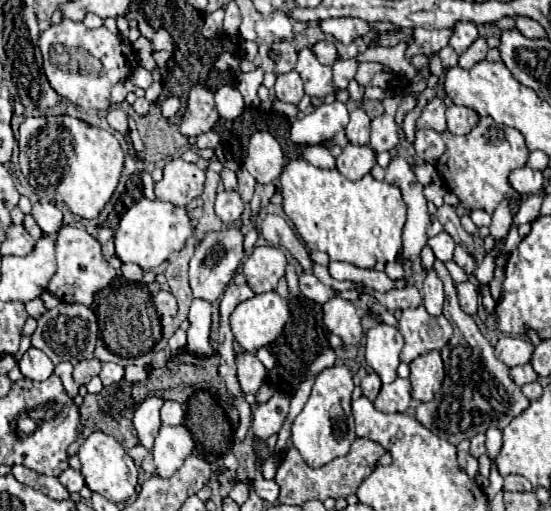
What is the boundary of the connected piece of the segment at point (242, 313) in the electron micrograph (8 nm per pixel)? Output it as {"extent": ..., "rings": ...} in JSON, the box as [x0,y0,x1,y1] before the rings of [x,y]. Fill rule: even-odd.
{"extent":[230,290,288,352],"rings":[[[272,290],[238,304],[230,316],[230,328],[244,350],[256,352],[258,348],[274,342],[288,320],[288,300]]]}

